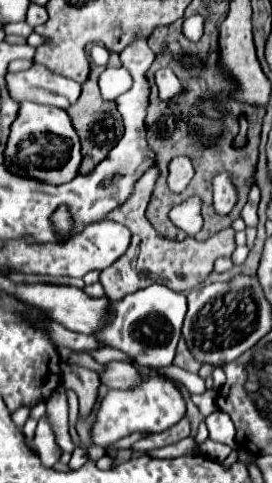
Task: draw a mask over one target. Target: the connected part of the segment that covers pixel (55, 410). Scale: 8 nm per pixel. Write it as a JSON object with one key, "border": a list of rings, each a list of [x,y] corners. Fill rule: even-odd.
{"border":[[[59,385],[59,389],[55,389],[55,393],[51,395],[51,401],[47,401],[47,417],[53,425],[57,445],[61,447],[61,451],[72,454],[75,443],[71,441],[69,435],[69,405],[67,405],[67,395],[63,385]]]}

